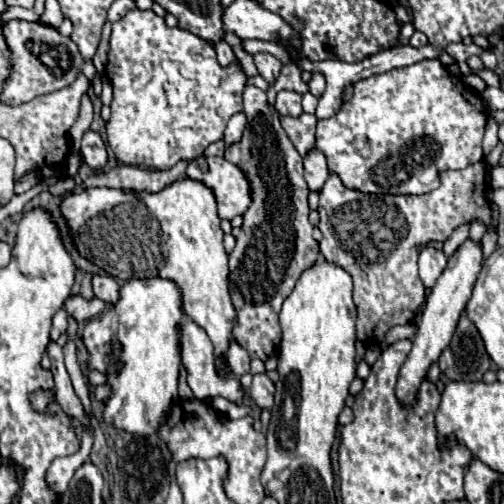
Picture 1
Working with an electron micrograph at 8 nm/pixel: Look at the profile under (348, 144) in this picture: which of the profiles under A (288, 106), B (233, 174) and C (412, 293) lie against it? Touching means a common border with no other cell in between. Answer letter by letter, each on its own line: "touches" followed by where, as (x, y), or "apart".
A: apart
B: apart
C: touches (369, 193)

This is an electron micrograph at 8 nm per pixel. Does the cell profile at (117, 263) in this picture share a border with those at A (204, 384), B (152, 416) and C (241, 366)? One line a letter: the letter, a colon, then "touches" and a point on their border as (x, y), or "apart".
A: touches (211, 344)
B: touches (176, 285)
C: touches (225, 353)

